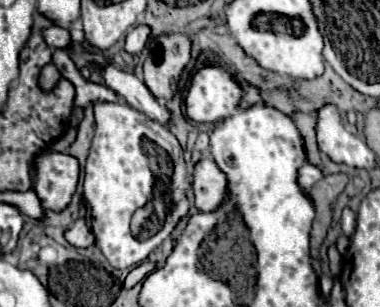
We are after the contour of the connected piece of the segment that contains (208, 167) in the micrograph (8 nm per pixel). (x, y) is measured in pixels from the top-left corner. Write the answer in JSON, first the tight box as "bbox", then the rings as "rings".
{"bbox":[193,158,227,212],"rings":[[[201,158],[193,170],[195,206],[203,212],[215,210],[227,194],[227,178],[211,158]]]}

